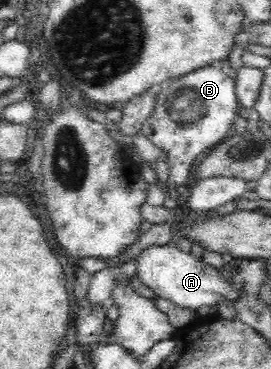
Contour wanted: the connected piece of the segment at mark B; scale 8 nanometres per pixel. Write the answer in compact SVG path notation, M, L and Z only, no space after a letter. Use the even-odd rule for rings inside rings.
M213 66L187 73L161 84L152 115L144 121L141 130L162 153L166 153L169 181L175 187L192 181L192 165L200 153L222 142L233 132L239 113L234 80L231 72Z

